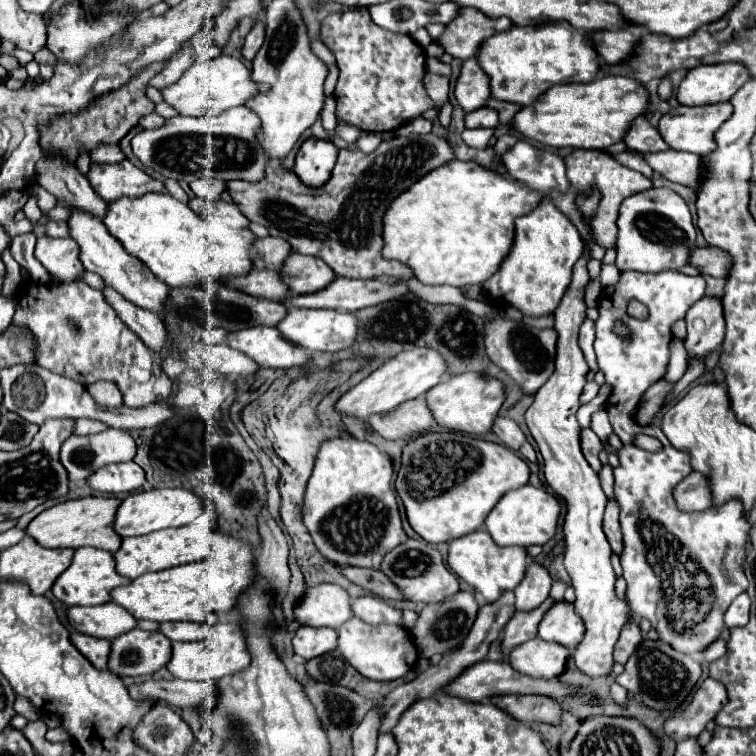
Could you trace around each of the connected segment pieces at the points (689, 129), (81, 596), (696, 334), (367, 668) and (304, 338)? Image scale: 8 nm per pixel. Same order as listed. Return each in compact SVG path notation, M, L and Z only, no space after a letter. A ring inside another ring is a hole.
M719 102L713 106L683 106L681 104L659 120L659 134L663 136L663 140L667 140L667 144L673 150L707 156L715 152L715 132L721 128L723 122L727 122L727 118L731 118L731 114L733 114L731 102Z
M79 548L73 554L71 566L55 580L51 592L65 606L97 606L97 604L109 602L111 600L109 592L113 588L125 586L125 584L129 584L129 580L117 574L113 554L109 554L105 550L99 550L99 548L97 550L95 548Z
M703 296L697 300L687 316L687 336L685 346L689 356L697 354L703 358L707 352L717 350L725 336L725 320L723 320L723 302L719 296Z
M351 618L343 626L337 628L337 634L339 634L339 652L343 654L343 658L359 674L363 674L371 680L401 678L417 662L417 650L411 644L411 636L403 626L395 626L395 624L371 626L359 618ZM383 628L387 628L387 630L383 630Z
M291 306L285 320L279 322L277 330L283 334L283 338L287 338L311 352L317 352L317 350L339 352L339 350L351 348L355 344L355 338L359 332L359 318L351 312L333 310L333 308L295 308L295 306Z

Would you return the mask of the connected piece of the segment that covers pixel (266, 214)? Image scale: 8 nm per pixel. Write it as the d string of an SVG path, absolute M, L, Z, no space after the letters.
M411 134L411 136L395 136L391 140L385 140L379 144L379 148L371 154L365 154L361 150L339 150L337 164L333 168L333 178L327 180L327 184L319 188L305 186L299 176L283 168L279 162L271 162L267 166L265 178L259 184L247 184L241 180L231 180L229 192L233 196L233 202L239 206L239 210L257 224L263 224L271 236L283 238L291 244L293 252L297 254L309 254L315 258L321 258L327 266L333 268L337 276L347 278L377 278L377 276L391 276L391 278L415 278L413 270L407 264L401 264L397 260L387 260L381 254L383 248L383 216L389 210L391 202L403 194L407 188L411 188L417 180L421 180L431 170L455 160L453 144L447 138L429 134Z

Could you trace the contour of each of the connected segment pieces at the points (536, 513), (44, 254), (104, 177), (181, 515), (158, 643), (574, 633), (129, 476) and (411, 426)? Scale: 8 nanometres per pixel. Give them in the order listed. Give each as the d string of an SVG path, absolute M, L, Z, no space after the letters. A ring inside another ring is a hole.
M525 484L519 490L507 492L495 508L485 518L485 530L491 534L493 542L499 546L531 546L531 544L545 544L553 538L557 518L559 518L559 500L545 490L533 488L531 484Z
M41 236L35 246L35 256L61 282L75 282L85 272L79 260L79 244L73 238Z
M123 160L113 166L93 166L87 172L87 178L95 192L105 202L115 202L123 196L139 198L149 192L163 192L165 184L137 166L133 166L129 160Z
M163 488L163 490L143 490L129 494L115 512L113 530L125 538L125 536L143 536L151 534L155 530L171 528L171 526L185 526L191 520L195 520L201 514L201 498L197 498L193 492L183 488Z
M133 628L111 640L109 670L115 676L143 676L163 668L171 658L171 642L161 632Z
M555 602L539 624L539 638L557 642L569 650L577 648L577 644L583 640L583 632L583 620L575 614L573 604L567 602Z
M135 462L107 464L87 478L89 488L103 494L119 494L139 490L145 482L145 472Z
M419 396L415 400L407 400L407 404L401 404L391 414L371 416L369 424L383 438L399 440L399 438L413 438L425 434L433 424L433 416L425 398Z

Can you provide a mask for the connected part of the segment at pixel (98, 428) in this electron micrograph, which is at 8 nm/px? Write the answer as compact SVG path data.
M79 418L75 422L75 432L73 434L97 434L107 430L107 424L103 424L101 420L91 420L91 418Z

